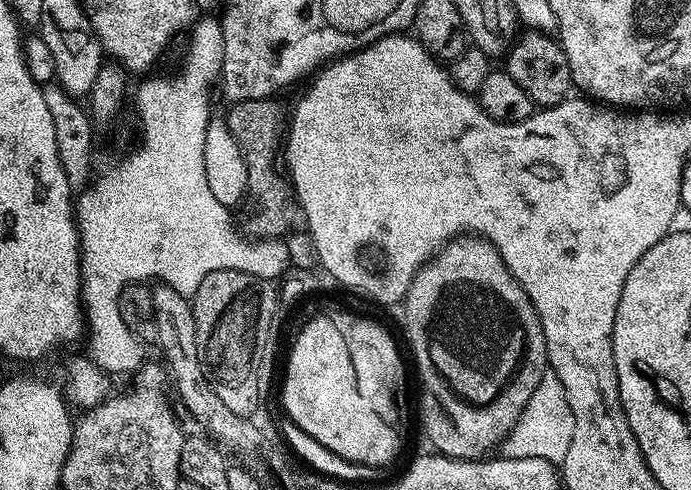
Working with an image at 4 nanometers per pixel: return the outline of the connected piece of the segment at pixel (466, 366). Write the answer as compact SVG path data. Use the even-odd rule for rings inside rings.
M472 278L452 280L440 290L440 300L434 300L424 328L414 328L410 334L424 334L432 368L440 368L434 370L436 376L444 378L454 394L464 394L464 400L492 402L518 380L528 362L528 332L514 306L518 302Z

